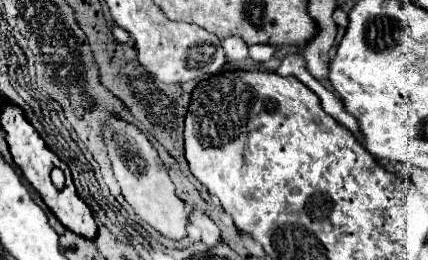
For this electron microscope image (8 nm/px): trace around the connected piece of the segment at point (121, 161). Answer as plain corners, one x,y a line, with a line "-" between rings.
108,118
106,128
102,132
102,140
104,144
108,144
108,154
114,166
116,180
122,188
122,196
132,206
136,216
140,216
146,224
150,224
162,236
170,240
182,240
186,236
186,226
188,226
184,202
176,196
174,184
170,182
168,172
162,160
158,158
158,152
146,138
146,134
142,134
136,126
124,120

